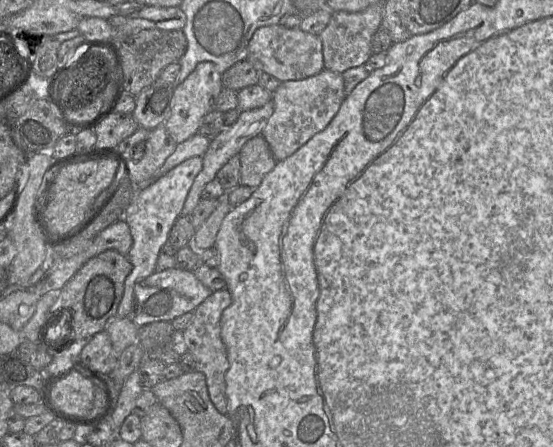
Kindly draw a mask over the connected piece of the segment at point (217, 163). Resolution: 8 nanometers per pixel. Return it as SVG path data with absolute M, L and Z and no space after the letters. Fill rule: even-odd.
M272 100L260 108L249 111L242 111L232 126L224 127L216 137L211 139L208 149L202 156L202 169L196 176L183 206L183 215L192 215L194 209L201 200L201 192L203 191L205 185L216 178L218 171L229 161L230 158L239 154L240 150L247 141L261 135L273 112L274 103Z

